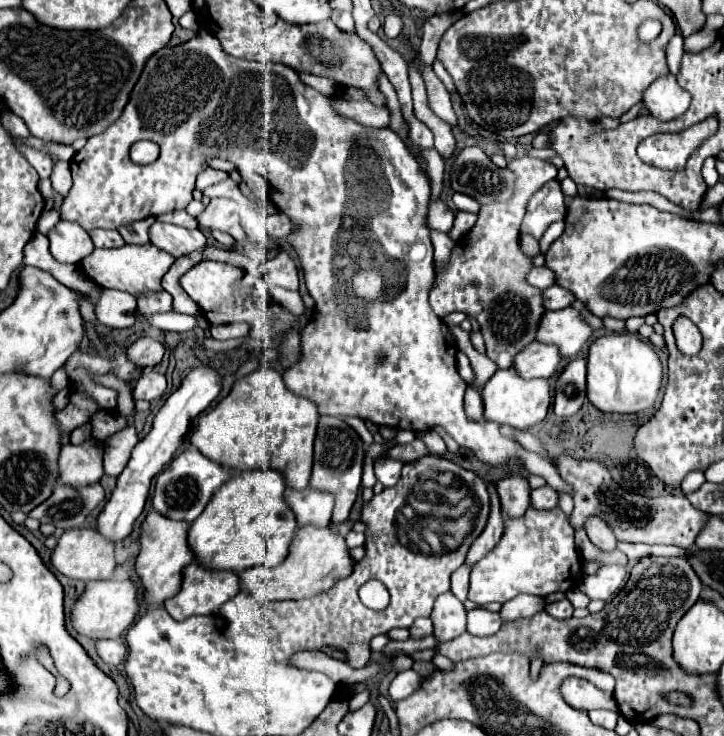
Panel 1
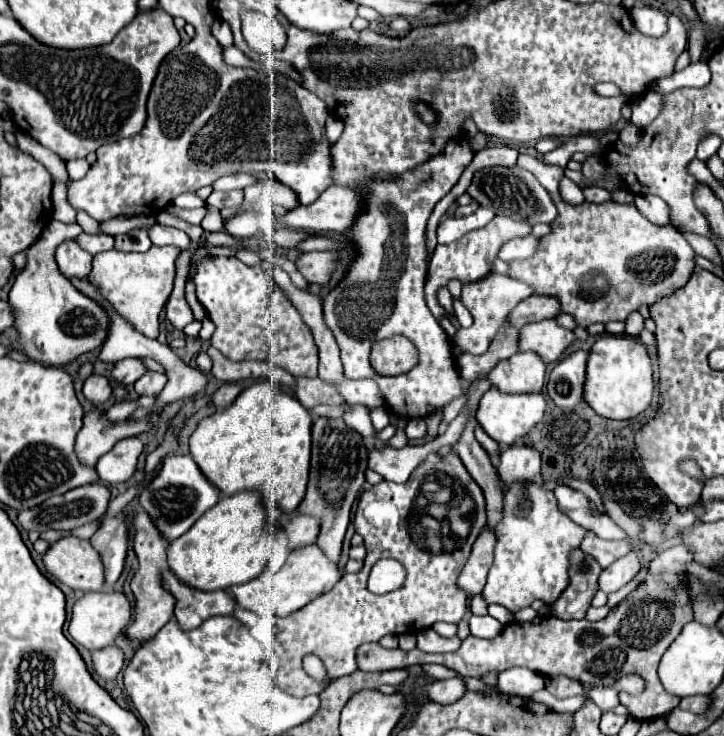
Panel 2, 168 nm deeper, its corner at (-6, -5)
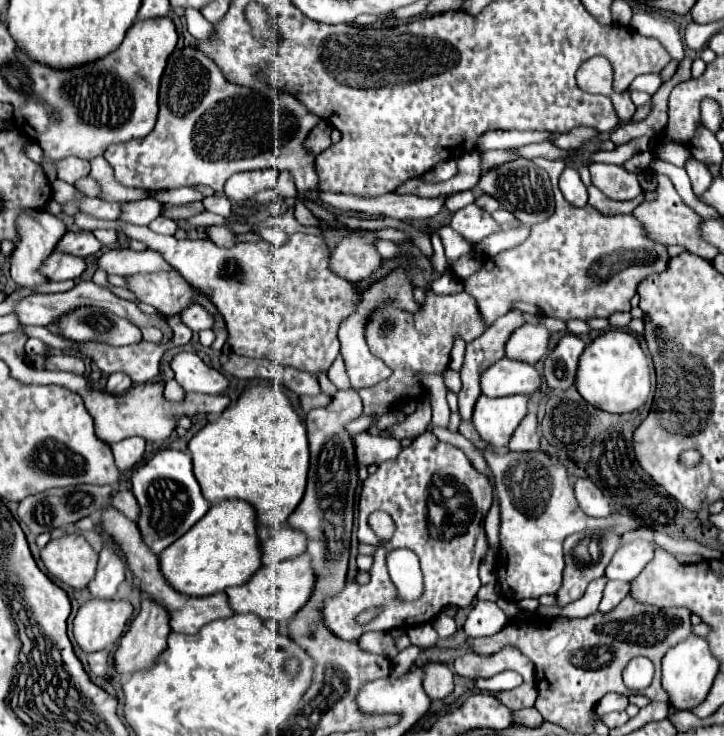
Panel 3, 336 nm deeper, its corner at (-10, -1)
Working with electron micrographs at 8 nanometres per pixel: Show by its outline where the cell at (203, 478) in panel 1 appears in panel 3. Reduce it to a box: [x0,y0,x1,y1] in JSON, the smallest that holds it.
[132,450,210,554]

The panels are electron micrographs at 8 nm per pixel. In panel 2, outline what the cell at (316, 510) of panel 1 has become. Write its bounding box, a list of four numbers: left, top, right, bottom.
[278,512,320,550]

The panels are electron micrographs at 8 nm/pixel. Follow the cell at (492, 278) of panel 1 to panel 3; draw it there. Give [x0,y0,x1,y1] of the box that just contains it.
[450,204,500,246]

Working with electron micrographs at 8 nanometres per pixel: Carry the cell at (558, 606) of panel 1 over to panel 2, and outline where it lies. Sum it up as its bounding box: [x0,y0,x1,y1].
[552,548,602,620]

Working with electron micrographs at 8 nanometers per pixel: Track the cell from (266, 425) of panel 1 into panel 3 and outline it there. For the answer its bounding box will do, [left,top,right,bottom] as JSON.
[188,386,308,526]

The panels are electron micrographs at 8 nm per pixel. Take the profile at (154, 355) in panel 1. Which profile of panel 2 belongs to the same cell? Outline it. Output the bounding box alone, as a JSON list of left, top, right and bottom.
[112,358,146,386]

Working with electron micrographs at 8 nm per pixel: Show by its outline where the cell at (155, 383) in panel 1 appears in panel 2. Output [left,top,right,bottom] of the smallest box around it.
[134,372,166,396]

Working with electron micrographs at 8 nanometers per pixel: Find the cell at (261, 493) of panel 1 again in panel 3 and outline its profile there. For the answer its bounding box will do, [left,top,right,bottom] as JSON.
[160,500,262,596]

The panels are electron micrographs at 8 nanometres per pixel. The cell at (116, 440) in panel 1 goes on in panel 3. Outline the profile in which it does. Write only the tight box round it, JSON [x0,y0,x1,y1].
[112,436,146,472]

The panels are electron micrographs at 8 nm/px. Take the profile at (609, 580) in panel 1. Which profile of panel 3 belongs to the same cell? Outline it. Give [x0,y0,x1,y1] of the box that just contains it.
[606,540,654,582]

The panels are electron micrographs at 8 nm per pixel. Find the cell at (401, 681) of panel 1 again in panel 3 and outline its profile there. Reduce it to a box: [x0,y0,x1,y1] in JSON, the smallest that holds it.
[474,670,524,692]

